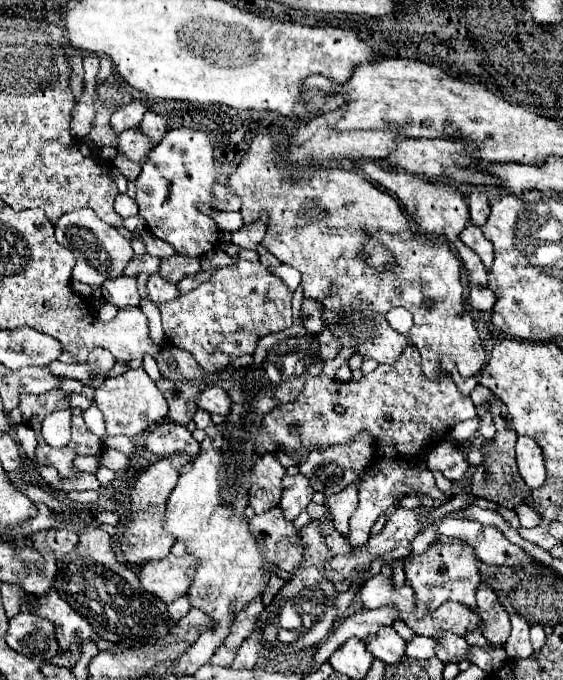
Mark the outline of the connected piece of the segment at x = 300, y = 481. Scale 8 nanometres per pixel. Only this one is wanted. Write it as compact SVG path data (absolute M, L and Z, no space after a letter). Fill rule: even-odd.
M295 474L295 476L285 476L283 486L285 488L283 488L279 508L283 508L285 520L295 520L311 502L313 496L311 484L301 474Z

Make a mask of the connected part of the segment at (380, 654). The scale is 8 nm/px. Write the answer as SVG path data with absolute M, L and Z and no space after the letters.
M383 626L375 636L369 636L365 640L365 646L375 658L383 660L385 664L395 664L405 656L405 640L391 626Z

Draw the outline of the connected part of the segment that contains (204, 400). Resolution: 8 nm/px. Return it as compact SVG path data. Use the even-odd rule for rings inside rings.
M211 386L203 392L199 392L199 396L195 398L197 406L209 414L219 414L219 416L227 416L227 412L231 410L231 406L227 404L227 392L223 392L219 386Z

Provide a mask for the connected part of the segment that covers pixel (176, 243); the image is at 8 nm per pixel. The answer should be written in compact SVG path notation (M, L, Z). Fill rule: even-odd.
M193 128L169 130L149 152L137 178L139 216L145 218L149 230L169 242L179 256L201 258L219 244L219 228L197 210L197 204L211 204L211 186L217 182L213 162L213 146L205 132Z

